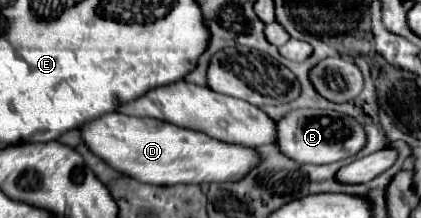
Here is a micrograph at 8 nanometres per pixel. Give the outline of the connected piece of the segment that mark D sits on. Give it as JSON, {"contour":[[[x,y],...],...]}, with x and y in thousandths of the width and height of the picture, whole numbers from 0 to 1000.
{"contour":[[[292,518],[245,528],[192,583],[207,674],[254,739],[273,784],[354,849],[482,849],[544,839],[587,812],[625,729],[610,683],[553,665],[496,628],[492,610],[439,592],[397,555],[354,537],[311,537]]]}

